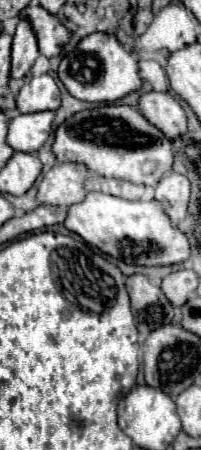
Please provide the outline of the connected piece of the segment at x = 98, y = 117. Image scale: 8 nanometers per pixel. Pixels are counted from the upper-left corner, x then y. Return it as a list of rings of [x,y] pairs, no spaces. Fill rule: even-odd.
[[[105,104],[69,116],[55,130],[51,150],[59,162],[81,162],[93,174],[145,186],[155,186],[173,164],[171,140],[149,124],[137,108],[125,104]]]

